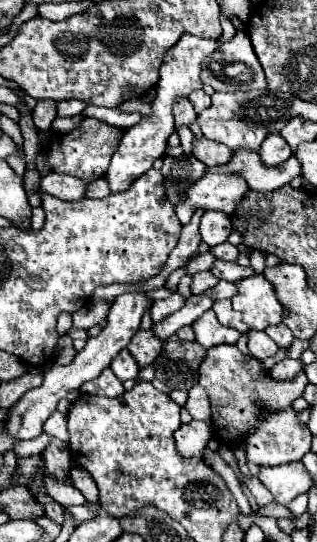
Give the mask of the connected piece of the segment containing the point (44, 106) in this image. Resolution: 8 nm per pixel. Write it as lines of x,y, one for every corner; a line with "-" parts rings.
38,99
38,101
36,101
32,119
34,119
34,125
36,125
40,131
50,129
52,121
56,119
56,115
58,115
58,113
56,113
56,101
52,101
52,99

